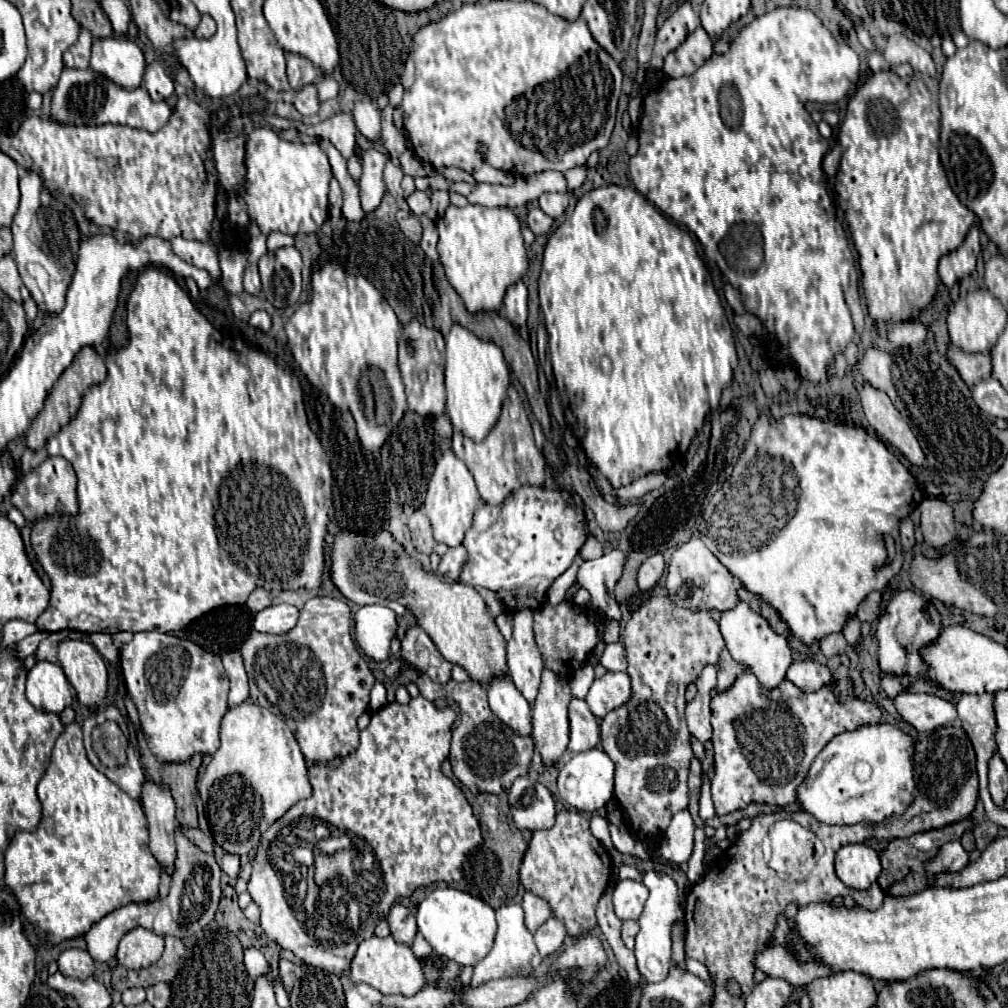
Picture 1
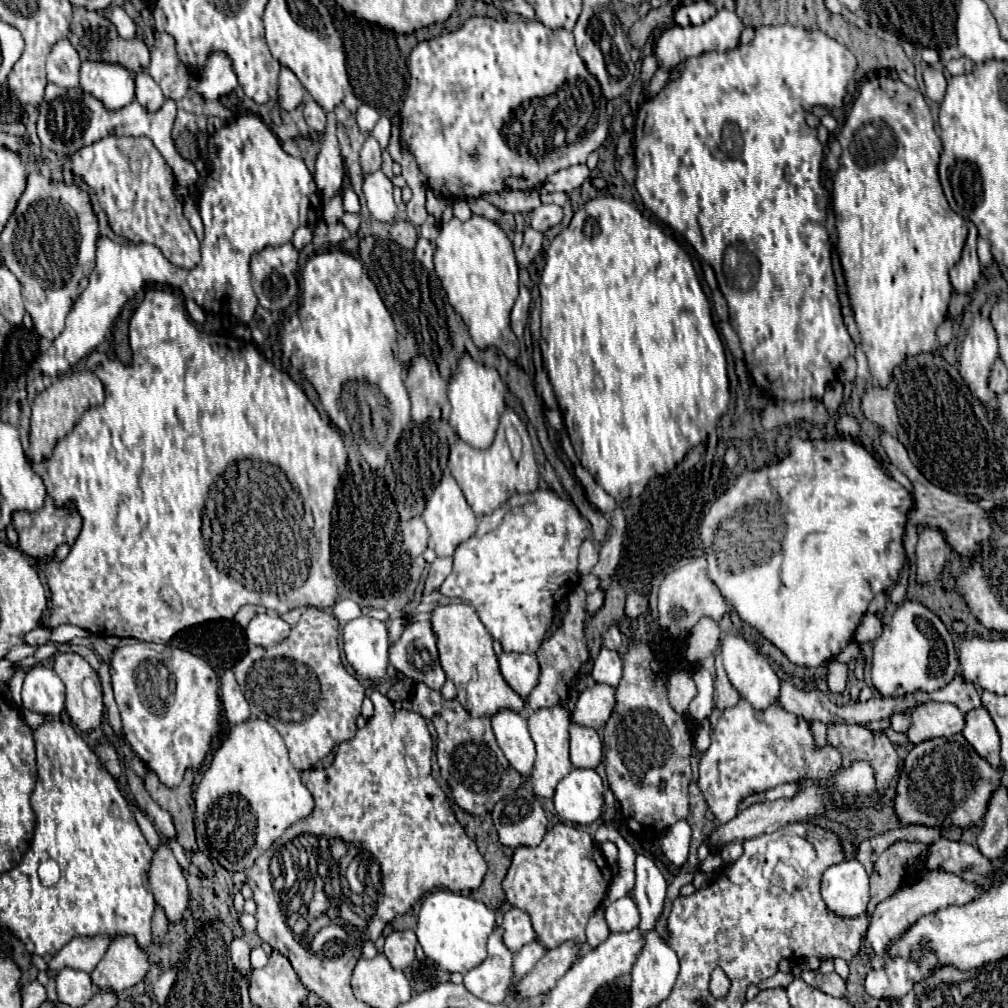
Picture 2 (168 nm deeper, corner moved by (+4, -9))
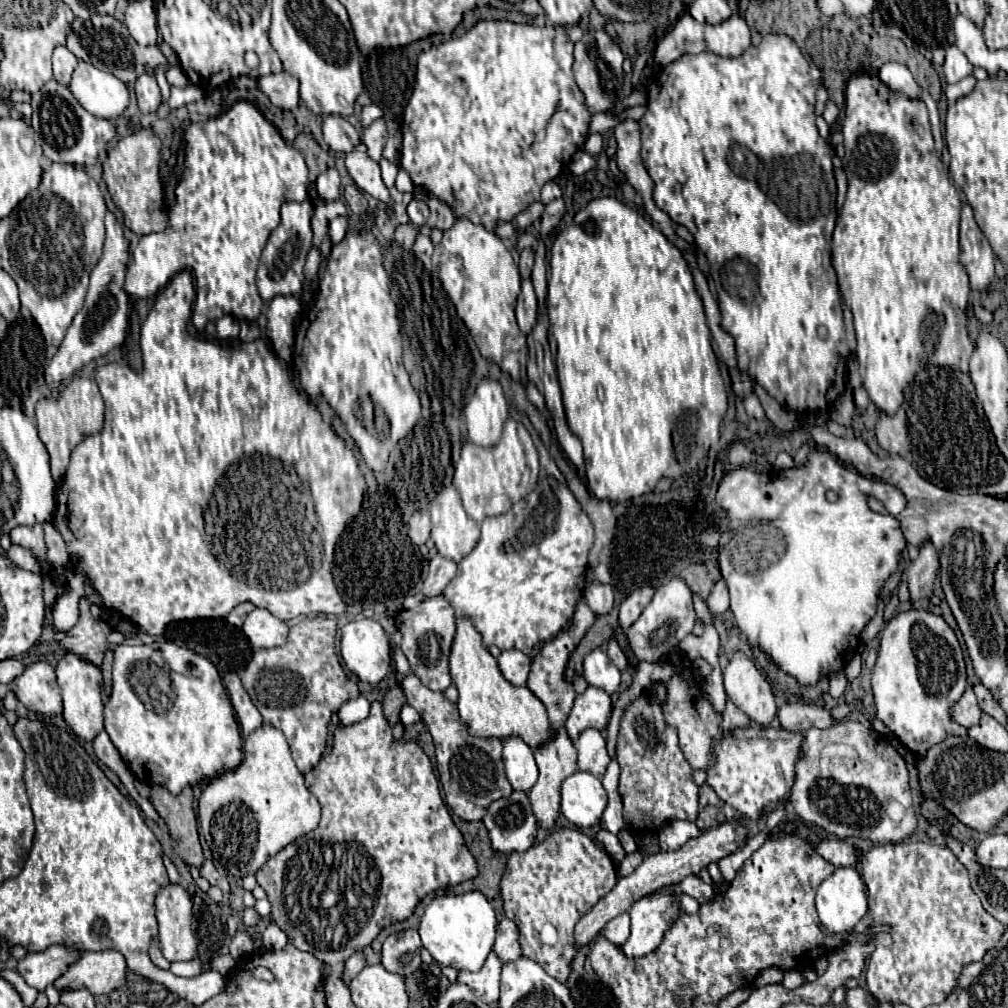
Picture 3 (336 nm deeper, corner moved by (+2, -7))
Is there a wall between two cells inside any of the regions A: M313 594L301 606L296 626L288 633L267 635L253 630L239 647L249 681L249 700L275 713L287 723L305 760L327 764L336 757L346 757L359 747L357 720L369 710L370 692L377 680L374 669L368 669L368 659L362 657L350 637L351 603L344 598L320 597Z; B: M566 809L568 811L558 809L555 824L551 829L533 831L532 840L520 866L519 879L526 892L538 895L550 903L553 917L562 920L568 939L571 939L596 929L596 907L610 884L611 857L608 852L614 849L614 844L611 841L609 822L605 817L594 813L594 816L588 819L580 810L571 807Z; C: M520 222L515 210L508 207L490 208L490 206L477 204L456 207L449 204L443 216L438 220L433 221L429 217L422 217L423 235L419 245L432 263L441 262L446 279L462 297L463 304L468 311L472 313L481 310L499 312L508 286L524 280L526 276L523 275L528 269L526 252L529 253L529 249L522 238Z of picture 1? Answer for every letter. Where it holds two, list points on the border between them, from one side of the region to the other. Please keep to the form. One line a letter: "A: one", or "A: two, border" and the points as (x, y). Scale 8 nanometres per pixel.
A: one
B: two, border (589, 819), (589, 831), (608, 850)
C: two, border (434, 221), (438, 234), (436, 252), (439, 260)

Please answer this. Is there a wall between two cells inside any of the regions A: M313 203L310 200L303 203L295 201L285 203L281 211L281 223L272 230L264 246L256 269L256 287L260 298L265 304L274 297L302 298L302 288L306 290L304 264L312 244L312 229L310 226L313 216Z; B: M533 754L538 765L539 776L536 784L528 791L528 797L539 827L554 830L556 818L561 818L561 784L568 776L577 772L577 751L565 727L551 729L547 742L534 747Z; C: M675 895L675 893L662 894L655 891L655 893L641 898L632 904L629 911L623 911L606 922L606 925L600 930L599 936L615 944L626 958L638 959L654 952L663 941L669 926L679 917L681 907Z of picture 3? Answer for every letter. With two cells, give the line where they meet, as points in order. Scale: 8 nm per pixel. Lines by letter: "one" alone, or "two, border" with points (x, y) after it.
A: one
B: one
C: two, border (629, 911), (629, 935), (617, 946)

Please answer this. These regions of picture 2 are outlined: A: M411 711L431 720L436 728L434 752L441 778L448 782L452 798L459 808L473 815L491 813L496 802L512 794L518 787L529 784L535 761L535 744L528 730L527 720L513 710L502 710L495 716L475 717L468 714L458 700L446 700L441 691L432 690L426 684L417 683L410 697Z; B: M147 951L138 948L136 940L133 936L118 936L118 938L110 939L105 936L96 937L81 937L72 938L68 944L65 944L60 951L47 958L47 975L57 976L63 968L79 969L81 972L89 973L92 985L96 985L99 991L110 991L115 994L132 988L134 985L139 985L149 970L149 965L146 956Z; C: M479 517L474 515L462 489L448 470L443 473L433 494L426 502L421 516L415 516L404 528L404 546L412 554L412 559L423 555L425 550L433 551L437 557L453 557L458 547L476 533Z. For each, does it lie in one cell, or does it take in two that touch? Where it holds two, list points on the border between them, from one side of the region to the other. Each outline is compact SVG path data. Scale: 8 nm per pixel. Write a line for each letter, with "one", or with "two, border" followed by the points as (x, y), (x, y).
A: two, border (490, 718), (490, 725), (497, 746), (505, 759), (519, 773), (523, 784)
B: two, border (111, 939), (99, 962), (89, 973)
C: two, border (421, 516), (428, 530), (427, 548)

